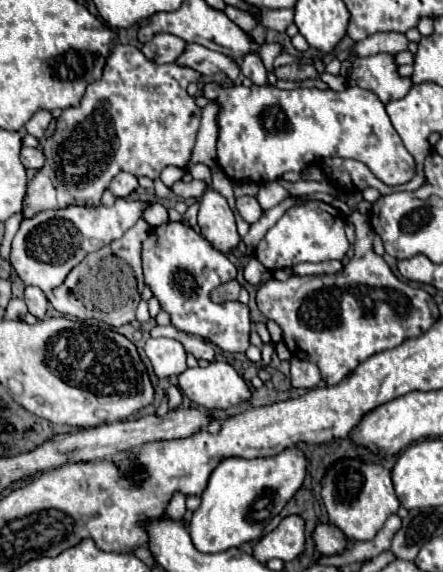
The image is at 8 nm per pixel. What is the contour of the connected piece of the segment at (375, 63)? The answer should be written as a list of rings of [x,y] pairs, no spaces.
[[[376,53],[372,57],[358,57],[352,61],[352,71],[346,77],[348,87],[362,87],[378,95],[382,103],[400,99],[412,87],[412,81],[398,75],[394,55]]]

